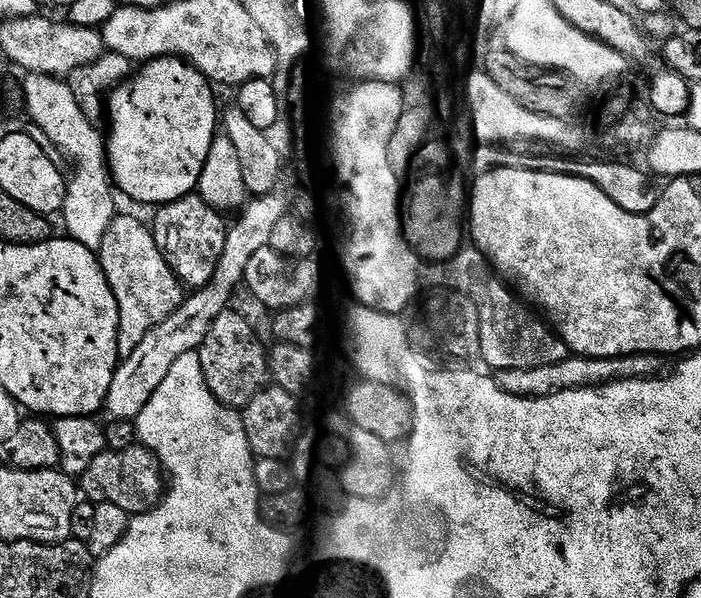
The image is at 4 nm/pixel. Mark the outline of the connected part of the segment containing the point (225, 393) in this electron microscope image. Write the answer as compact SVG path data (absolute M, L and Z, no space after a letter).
M227 308L207 323L194 350L207 388L217 401L230 404L244 389L260 383L268 376L265 347L256 340L251 326L233 309Z

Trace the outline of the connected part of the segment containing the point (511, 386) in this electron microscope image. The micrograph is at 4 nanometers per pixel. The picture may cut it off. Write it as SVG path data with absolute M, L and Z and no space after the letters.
M572 354L558 366L542 366L534 370L505 368L499 373L498 379L500 385L515 396L554 396L559 392L575 388L601 388L604 384L613 384L619 380L646 380L661 375L665 371L664 364L666 364L665 357L659 354L611 356L610 358Z

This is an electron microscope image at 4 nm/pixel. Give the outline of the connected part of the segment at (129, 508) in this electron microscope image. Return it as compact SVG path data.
M112 448L97 454L78 476L84 496L93 505L113 504L129 514L139 514L155 505L162 492L158 461L147 448Z

